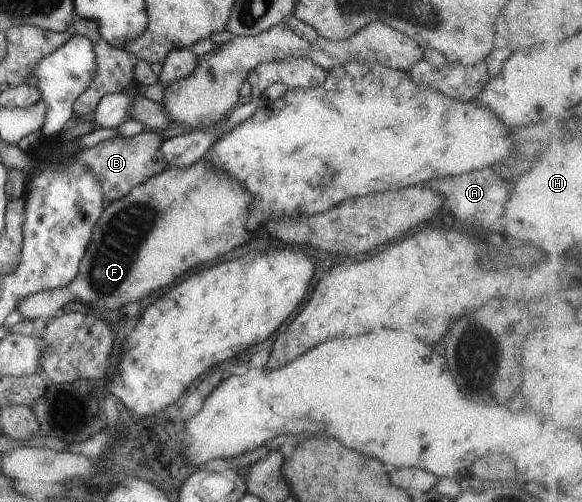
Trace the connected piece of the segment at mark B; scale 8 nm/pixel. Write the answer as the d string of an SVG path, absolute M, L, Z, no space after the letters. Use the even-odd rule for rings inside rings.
M147 131L147 133L137 133L133 137L114 136L83 150L79 159L85 167L89 167L91 172L95 173L95 179L99 179L104 206L123 198L134 186L144 183L165 169L167 163L162 159L161 143L163 140L157 133Z

